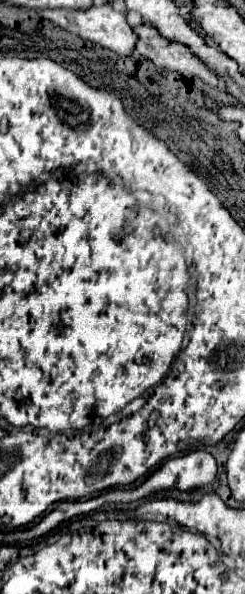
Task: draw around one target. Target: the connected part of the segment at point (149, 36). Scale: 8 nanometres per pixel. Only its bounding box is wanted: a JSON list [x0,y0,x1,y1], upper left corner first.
[134,23,218,87]

